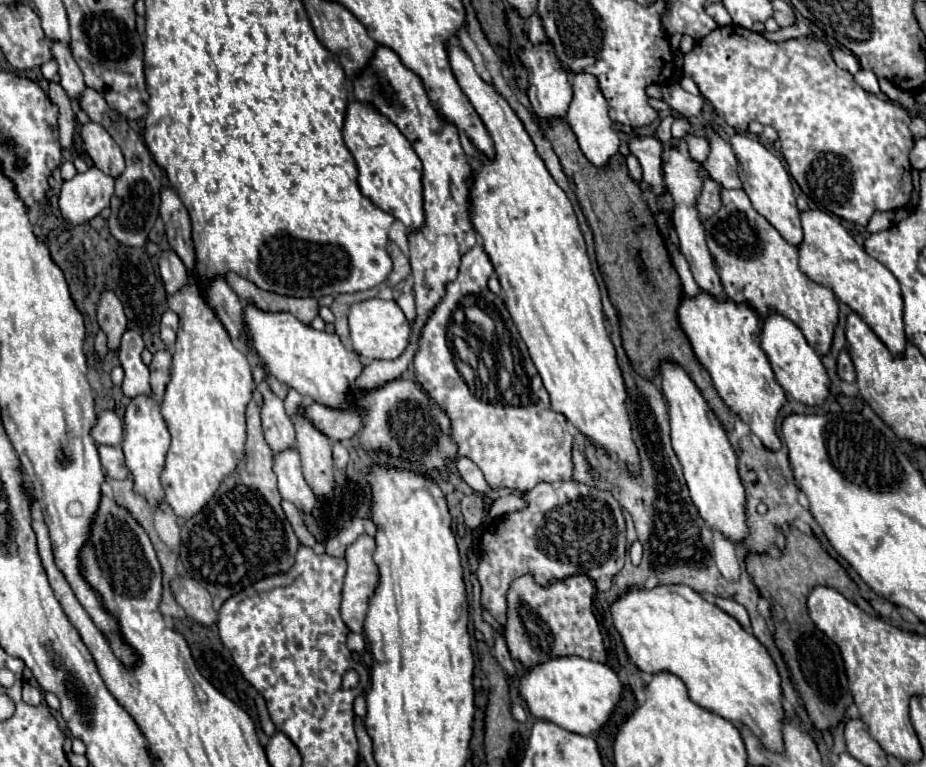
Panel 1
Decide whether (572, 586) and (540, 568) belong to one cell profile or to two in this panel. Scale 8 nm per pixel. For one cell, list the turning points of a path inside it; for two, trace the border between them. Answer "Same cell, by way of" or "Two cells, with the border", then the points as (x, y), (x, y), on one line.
Two cells, with the border (522, 575), (531, 572), (537, 583), (542, 586), (553, 585), (554, 582), (561, 582), (573, 575), (587, 575), (591, 579)

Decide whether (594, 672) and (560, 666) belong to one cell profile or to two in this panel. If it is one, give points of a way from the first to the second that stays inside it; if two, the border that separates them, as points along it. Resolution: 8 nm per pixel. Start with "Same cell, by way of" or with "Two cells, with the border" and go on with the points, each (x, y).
Same cell, by way of (576, 674)

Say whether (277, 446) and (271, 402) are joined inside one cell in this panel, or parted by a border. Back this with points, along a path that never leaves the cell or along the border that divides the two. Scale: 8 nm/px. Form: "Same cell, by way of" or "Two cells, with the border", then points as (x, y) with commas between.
Same cell, by way of (284, 437)

